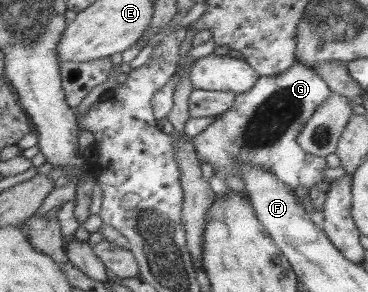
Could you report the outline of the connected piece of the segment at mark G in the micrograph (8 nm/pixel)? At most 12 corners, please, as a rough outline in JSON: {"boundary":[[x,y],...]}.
{"boundary":[[300,61],[259,76],[193,137],[218,179],[325,179],[296,138],[331,92]]}

